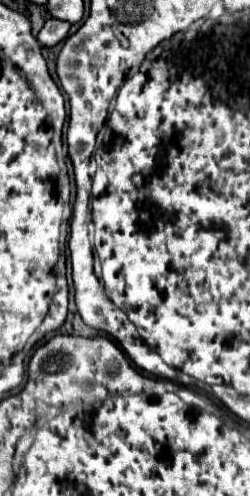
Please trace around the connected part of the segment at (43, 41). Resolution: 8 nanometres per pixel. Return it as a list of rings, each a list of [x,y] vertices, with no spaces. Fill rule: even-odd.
[[[50,18],[50,20],[46,20],[46,24],[40,30],[40,34],[36,36],[36,40],[40,42],[40,46],[50,48],[50,46],[56,46],[60,40],[64,40],[66,34],[68,34],[68,30],[70,30],[70,24],[68,22]]]

